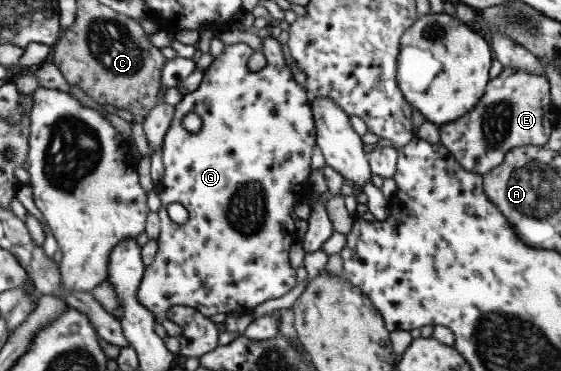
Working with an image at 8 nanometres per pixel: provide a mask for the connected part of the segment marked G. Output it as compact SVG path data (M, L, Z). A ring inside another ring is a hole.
M269 36L263 39L261 53L267 59L267 65L258 72L251 72L248 68L248 60L253 56L254 51L246 43L238 42L235 44L225 45L223 53L213 59L211 65L204 70L203 81L195 92L187 94L181 102L174 108L174 116L164 137L162 161L165 167L163 178L156 186L157 193L161 199L161 209L158 212L160 218L161 232L156 239L158 251L153 262L144 268L143 279L139 283L137 291L137 300L153 312L155 322L162 324L170 337L179 338L182 334L182 328L169 320L168 312L172 306L190 306L201 312L206 317L215 314L250 314L258 304L279 298L287 294L297 284L297 272L292 268L289 262L289 248L297 240L297 228L295 219L291 217L295 205L301 201L309 201L314 193L313 186L309 183L309 172L311 172L311 152L316 146L316 129L312 118L309 94L299 80L299 76L293 74L288 68L288 64L283 56L283 50L276 38ZM195 113L203 121L202 128L199 132L188 132L183 126L183 119L187 114ZM179 203L189 211L189 218L184 224L177 224L169 218L167 207L170 204Z

